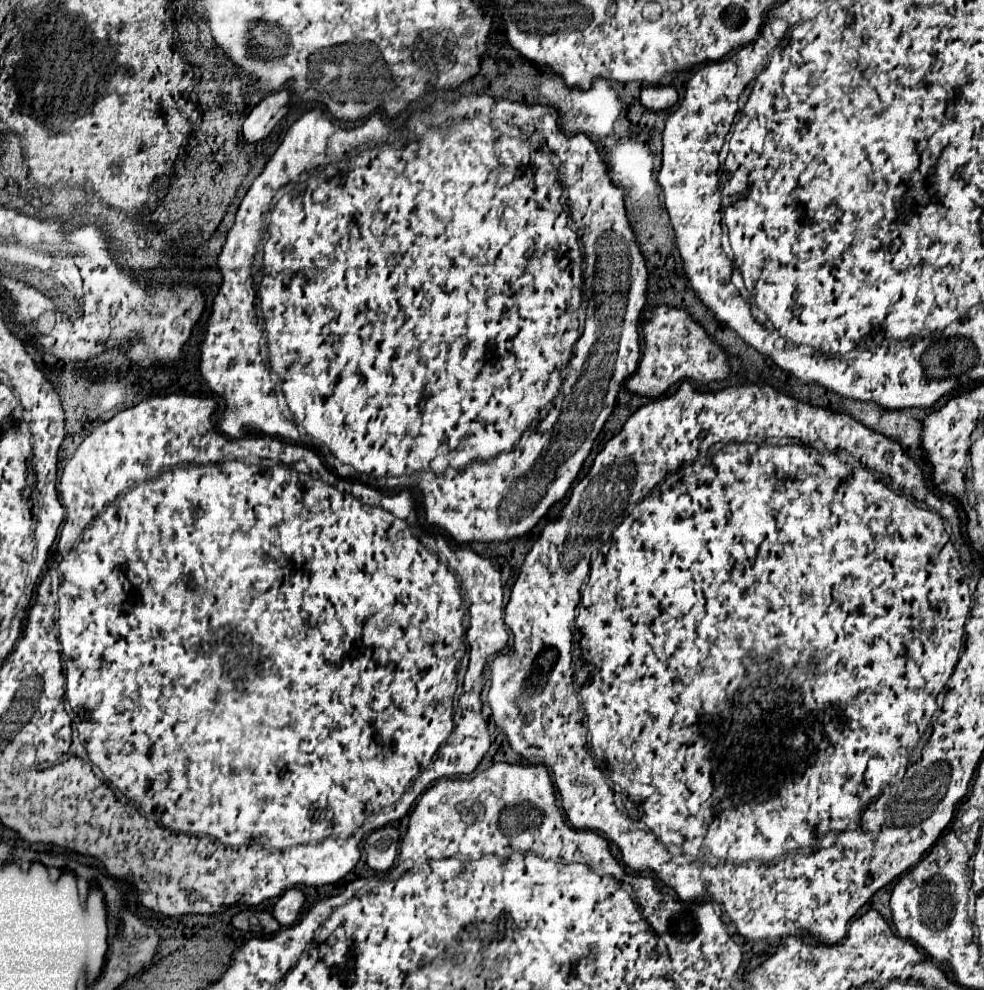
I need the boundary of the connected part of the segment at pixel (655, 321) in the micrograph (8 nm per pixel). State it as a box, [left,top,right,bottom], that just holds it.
[627,307,729,397]

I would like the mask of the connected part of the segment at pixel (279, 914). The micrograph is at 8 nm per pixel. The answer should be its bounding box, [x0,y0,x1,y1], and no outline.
[273,889,305,925]

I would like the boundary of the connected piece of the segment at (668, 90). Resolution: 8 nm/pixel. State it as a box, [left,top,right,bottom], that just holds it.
[641,87,677,111]

